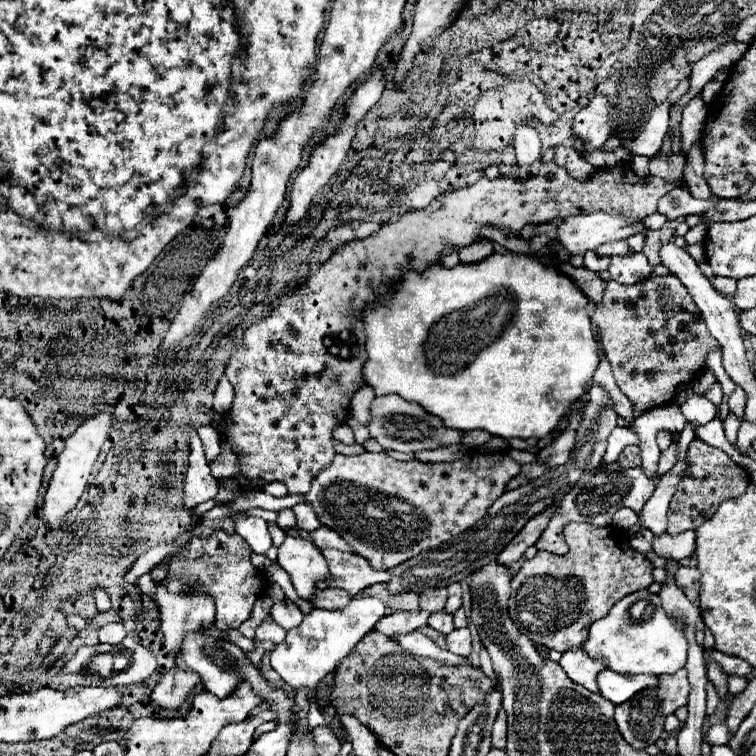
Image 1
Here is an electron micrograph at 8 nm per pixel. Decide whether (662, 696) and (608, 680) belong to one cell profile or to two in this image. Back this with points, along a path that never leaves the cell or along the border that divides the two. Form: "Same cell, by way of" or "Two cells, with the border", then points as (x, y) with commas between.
Two cells, with the border (615, 705), (627, 702), (630, 698), (633, 698), (636, 694), (639, 694), (641, 691), (658, 687), (659, 677)

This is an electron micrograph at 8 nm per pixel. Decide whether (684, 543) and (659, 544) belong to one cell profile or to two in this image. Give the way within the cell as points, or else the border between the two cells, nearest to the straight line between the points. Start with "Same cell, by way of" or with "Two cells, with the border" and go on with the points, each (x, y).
Same cell, by way of (672, 547)

